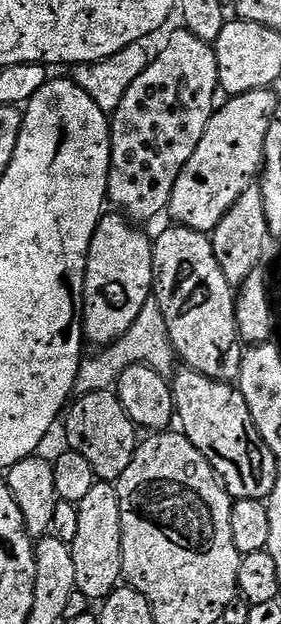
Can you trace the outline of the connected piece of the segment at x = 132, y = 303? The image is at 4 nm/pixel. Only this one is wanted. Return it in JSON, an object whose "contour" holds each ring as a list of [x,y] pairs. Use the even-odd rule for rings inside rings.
{"contour":[[[121,213],[103,214],[96,233],[90,242],[86,258],[86,280],[82,294],[82,333],[87,344],[98,343],[99,348],[108,347],[128,329],[132,321],[140,317],[140,309],[152,298],[154,290],[154,245],[151,236],[146,236],[141,226],[135,225]]]}

